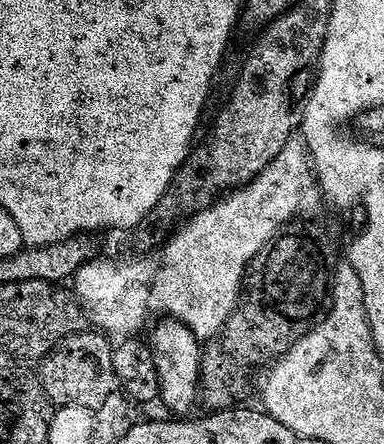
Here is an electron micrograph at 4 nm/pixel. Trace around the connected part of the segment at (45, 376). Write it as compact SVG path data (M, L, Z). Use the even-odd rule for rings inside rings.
M85 331L60 337L57 345L38 368L38 380L43 396L51 404L53 401L53 406L56 407L73 405L93 411L100 409L102 403L106 403L106 399L118 389L112 362L113 346L108 345L108 341L109 338L99 331Z

